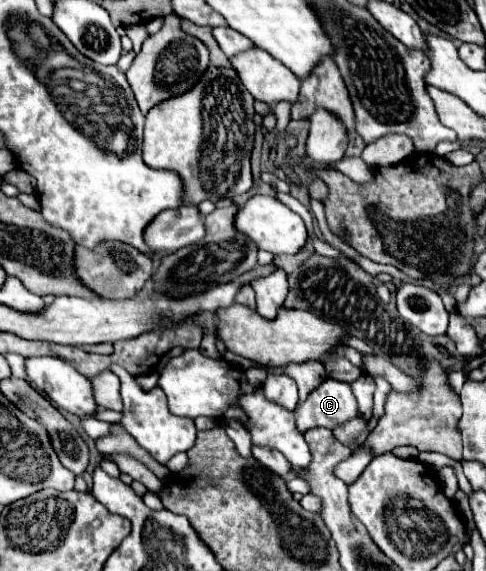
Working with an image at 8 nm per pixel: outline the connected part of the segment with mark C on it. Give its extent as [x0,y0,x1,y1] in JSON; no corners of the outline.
[297,378,359,432]

